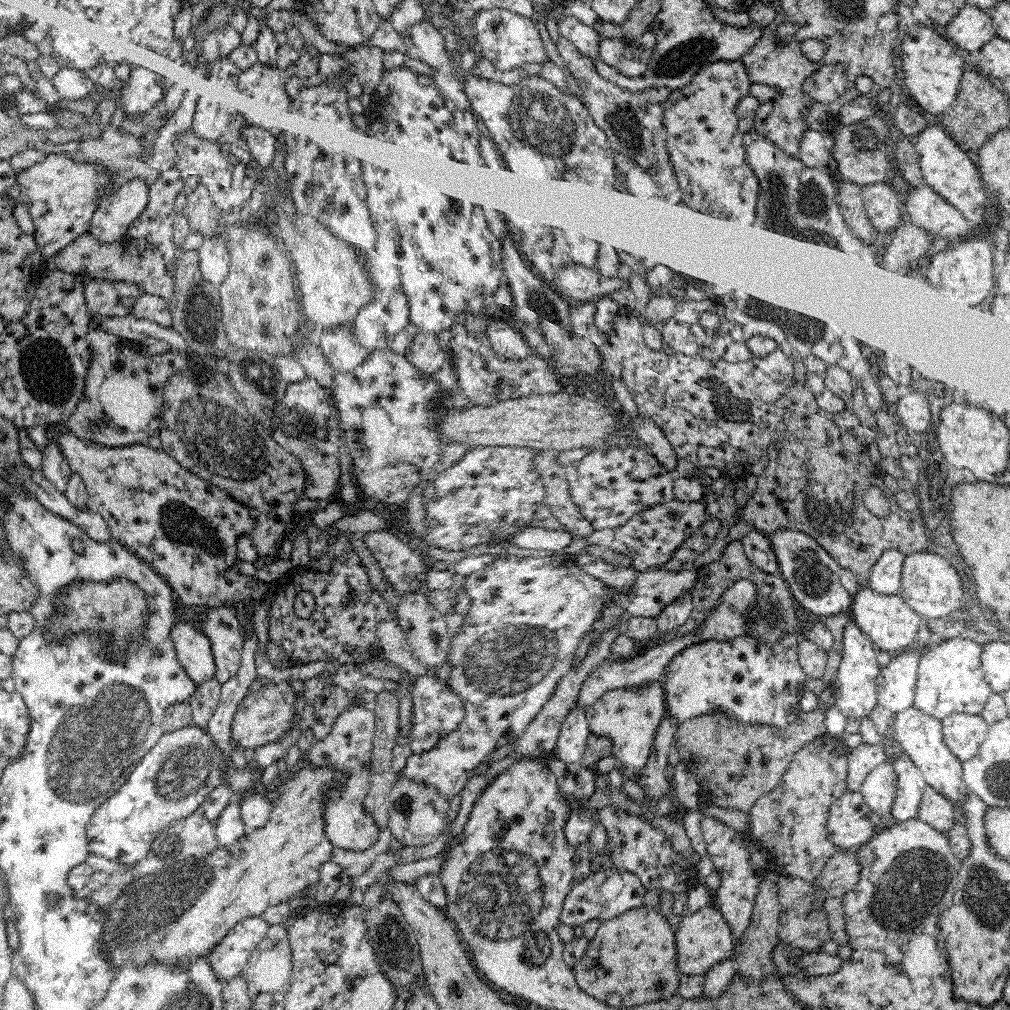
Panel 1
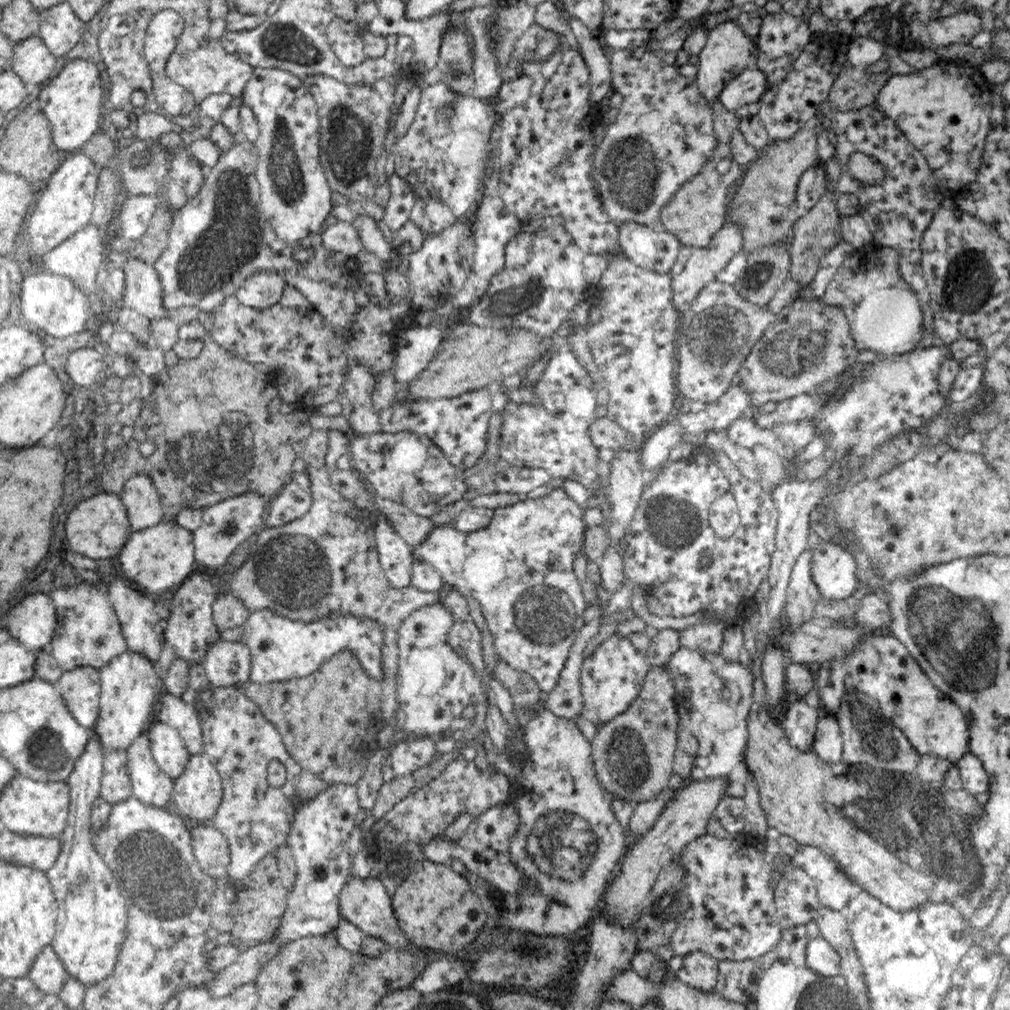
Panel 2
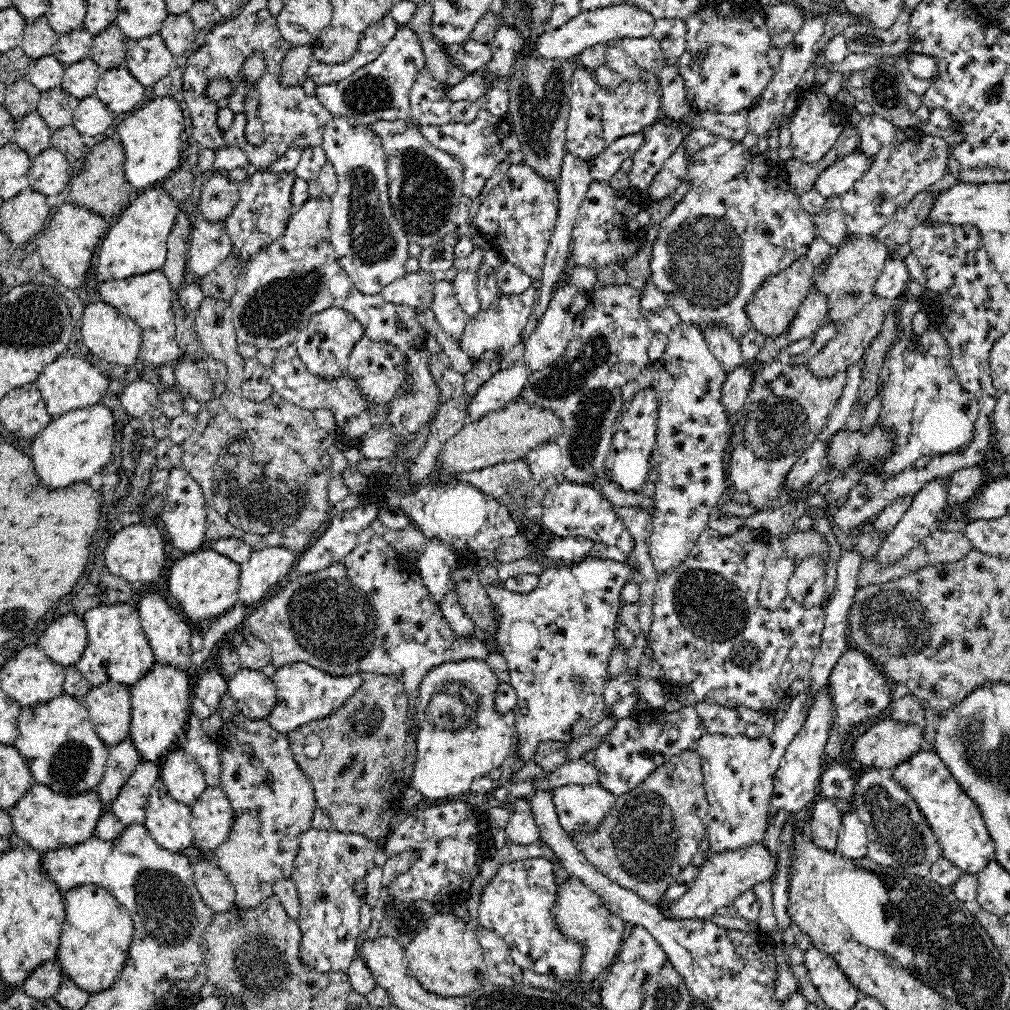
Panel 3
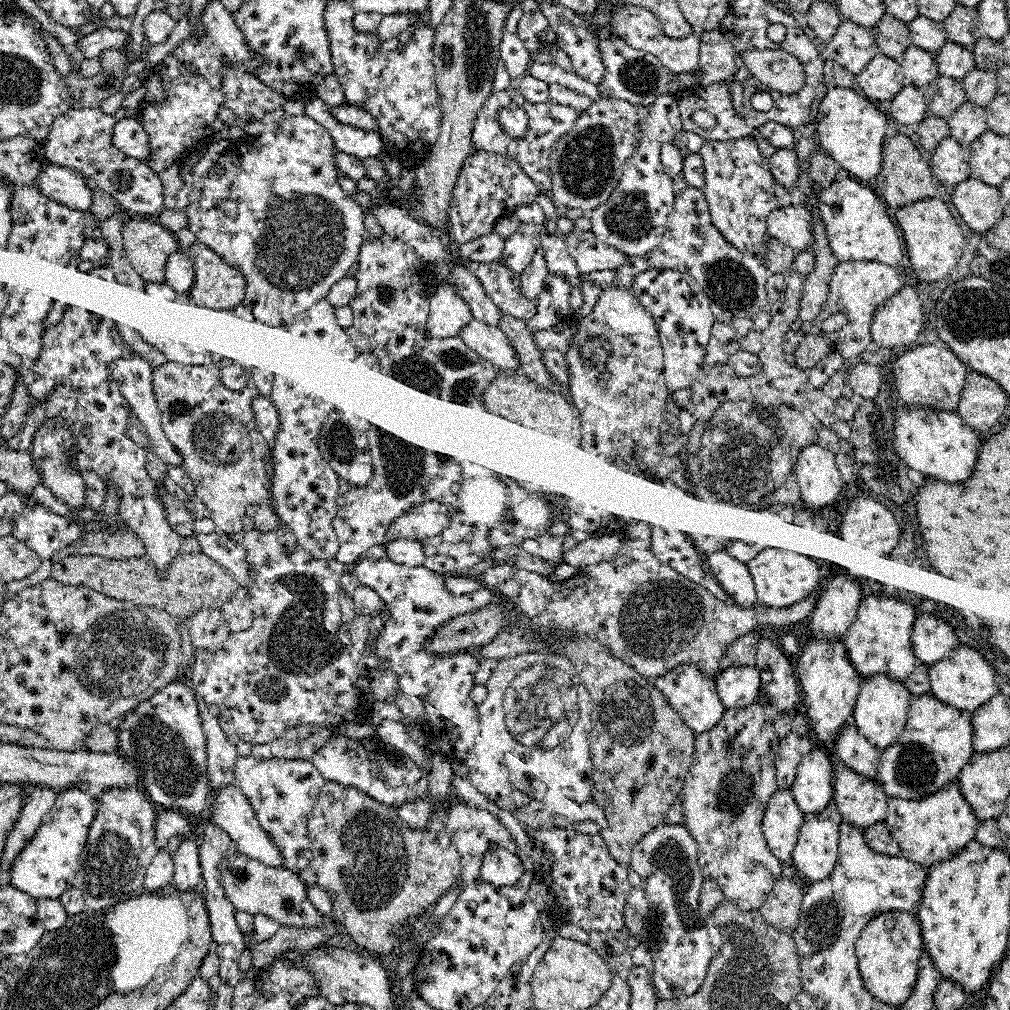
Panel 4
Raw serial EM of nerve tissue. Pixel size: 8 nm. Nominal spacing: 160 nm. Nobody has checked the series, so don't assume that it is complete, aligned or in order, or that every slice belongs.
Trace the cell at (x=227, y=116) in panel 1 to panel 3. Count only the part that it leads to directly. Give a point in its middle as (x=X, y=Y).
(x=874, y=131)

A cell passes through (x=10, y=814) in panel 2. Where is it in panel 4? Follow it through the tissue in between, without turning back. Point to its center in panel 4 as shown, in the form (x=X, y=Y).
(x=929, y=831)

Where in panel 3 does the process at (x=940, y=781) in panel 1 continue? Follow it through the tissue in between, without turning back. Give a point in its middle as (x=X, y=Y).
(x=160, y=703)

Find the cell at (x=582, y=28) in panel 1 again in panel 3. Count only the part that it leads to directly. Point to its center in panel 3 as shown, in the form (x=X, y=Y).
(x=619, y=21)

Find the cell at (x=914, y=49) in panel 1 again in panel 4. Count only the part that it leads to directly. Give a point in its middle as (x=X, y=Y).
(x=851, y=131)

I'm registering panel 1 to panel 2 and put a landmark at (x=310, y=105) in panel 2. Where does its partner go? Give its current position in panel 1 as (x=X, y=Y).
(x=682, y=110)

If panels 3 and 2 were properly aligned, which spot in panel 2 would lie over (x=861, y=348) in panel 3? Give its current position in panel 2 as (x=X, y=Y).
(x=795, y=251)

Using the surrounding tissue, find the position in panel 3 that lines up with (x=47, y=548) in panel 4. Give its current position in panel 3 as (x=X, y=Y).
(x=967, y=518)

